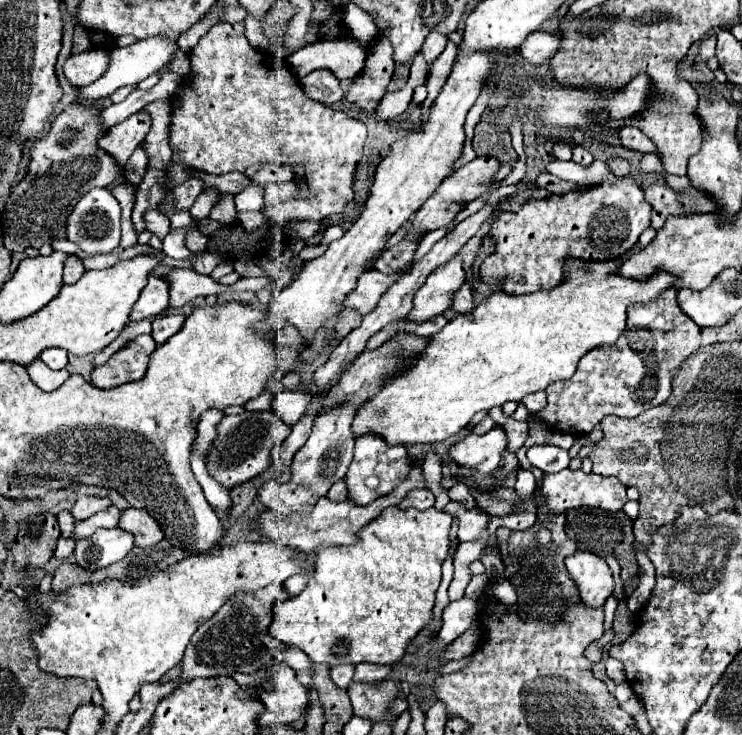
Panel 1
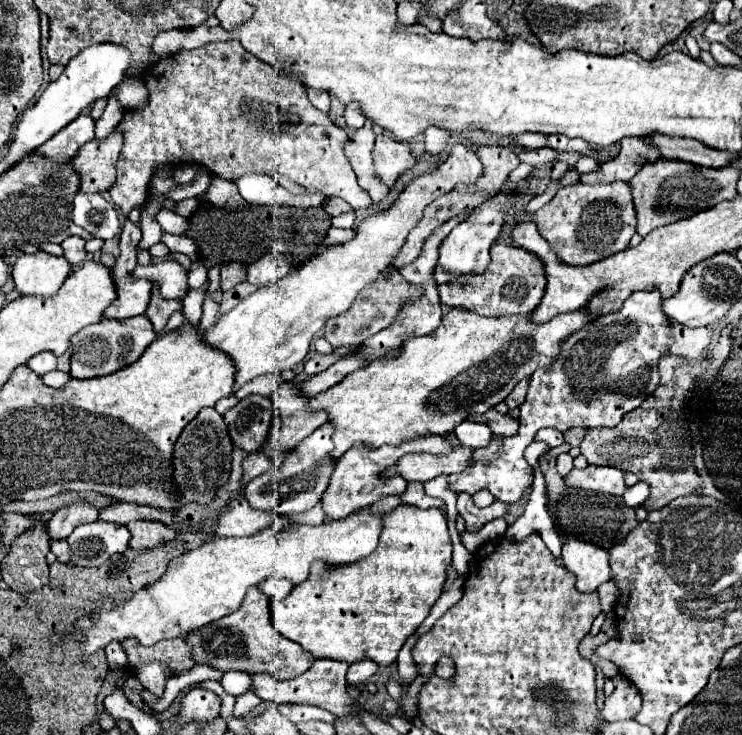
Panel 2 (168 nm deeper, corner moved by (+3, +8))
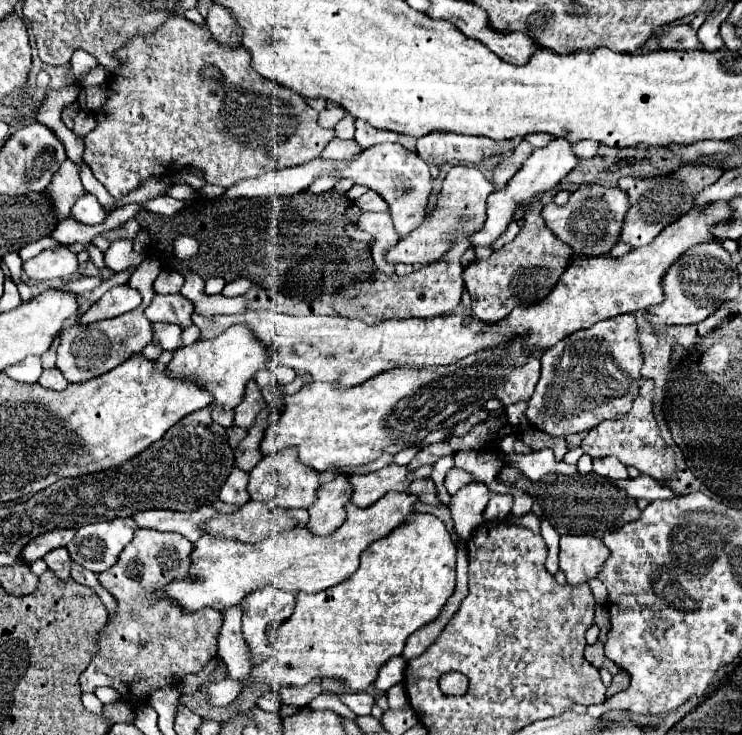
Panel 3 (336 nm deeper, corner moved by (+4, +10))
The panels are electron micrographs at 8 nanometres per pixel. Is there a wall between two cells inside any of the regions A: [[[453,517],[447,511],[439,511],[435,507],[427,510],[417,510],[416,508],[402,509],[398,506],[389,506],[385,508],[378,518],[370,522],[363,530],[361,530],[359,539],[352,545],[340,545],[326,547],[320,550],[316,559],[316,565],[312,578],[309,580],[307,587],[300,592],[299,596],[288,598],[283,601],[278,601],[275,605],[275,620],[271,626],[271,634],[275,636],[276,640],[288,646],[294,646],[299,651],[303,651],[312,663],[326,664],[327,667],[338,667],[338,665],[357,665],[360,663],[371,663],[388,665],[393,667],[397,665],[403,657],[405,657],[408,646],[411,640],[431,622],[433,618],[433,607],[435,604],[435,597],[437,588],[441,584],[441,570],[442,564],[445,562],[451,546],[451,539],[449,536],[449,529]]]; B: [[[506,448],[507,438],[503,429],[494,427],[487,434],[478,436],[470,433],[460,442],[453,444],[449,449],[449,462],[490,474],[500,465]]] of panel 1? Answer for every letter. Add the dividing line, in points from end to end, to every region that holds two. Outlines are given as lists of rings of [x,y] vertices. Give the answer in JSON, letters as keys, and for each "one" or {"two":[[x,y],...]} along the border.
{"A":"one","B":"one"}

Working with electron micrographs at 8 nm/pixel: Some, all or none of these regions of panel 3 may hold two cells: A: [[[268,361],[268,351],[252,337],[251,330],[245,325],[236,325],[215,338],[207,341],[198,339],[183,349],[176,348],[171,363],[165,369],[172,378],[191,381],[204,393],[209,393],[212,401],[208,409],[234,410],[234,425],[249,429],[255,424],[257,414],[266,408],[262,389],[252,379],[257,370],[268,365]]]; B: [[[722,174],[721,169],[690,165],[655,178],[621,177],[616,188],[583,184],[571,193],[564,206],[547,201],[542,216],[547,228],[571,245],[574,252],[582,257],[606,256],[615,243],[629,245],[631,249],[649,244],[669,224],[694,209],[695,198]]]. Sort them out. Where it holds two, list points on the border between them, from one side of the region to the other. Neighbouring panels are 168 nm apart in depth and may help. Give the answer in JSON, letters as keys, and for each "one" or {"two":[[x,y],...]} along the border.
{"A":{"two":[[251,380],[244,386],[242,398],[234,409]]},"B":{"two":[[617,187],[626,194],[628,201],[627,211],[618,235],[618,242]]}}

